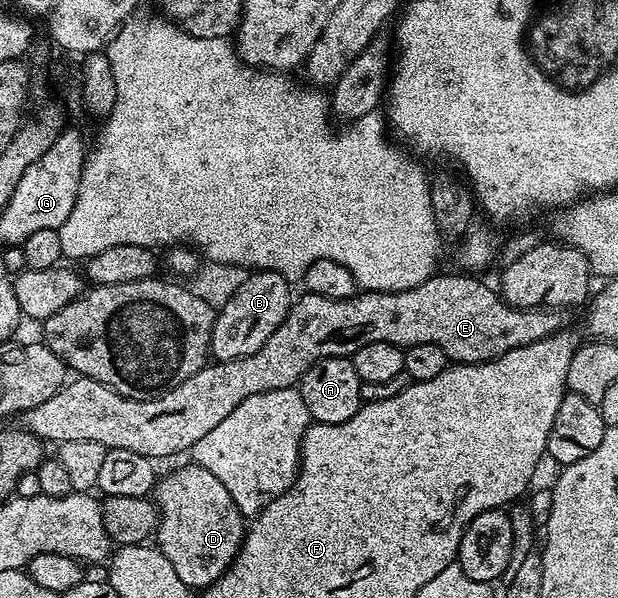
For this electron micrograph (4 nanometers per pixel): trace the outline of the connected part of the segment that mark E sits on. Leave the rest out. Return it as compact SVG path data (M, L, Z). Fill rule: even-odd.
M440 272L425 283L400 293L359 291L353 297L332 299L325 295L304 292L303 297L296 296L292 300L291 309L277 327L277 331L273 331L273 335L269 335L266 343L260 345L257 351L253 351L253 355L234 357L231 361L208 363L193 375L189 375L185 383L175 385L172 389L164 389L158 395L142 397L122 397L117 391L93 379L76 376L64 383L49 399L45 399L45 403L37 403L37 407L26 409L21 415L22 428L37 435L44 443L94 439L107 450L137 451L137 455L145 455L152 459L171 457L174 453L186 454L190 451L197 439L201 439L213 427L217 427L217 423L221 423L221 419L225 419L225 415L229 415L229 411L233 411L237 403L249 399L249 395L298 386L303 373L309 371L313 363L326 357L351 357L357 351L357 347L365 347L365 343L393 343L400 347L417 343L437 343L437 347L441 347L441 351L445 351L445 355L452 362L472 365L491 361L495 357L505 355L505 351L513 351L517 347L525 347L529 343L537 343L541 339L551 337L558 333L564 324L563 317L559 314L562 312L554 308L518 309L504 301L492 286L490 289L485 282L478 281L475 278L478 276L458 272Z

